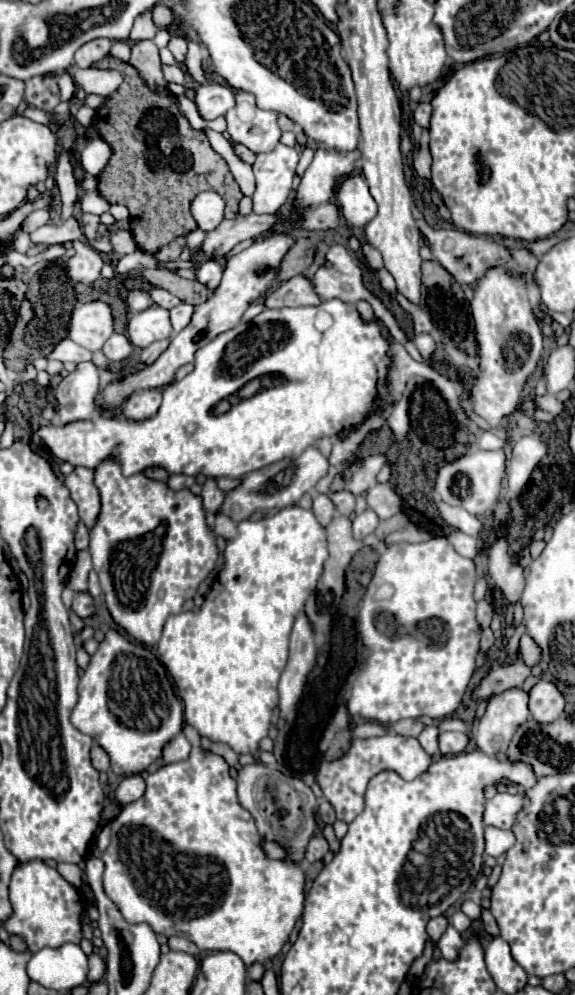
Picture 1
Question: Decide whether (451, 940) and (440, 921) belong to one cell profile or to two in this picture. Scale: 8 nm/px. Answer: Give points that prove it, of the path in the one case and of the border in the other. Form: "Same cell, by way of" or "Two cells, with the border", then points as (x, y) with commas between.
Two cells, with the border (438, 943), (439, 938), (443, 936), (445, 930), (450, 925)

